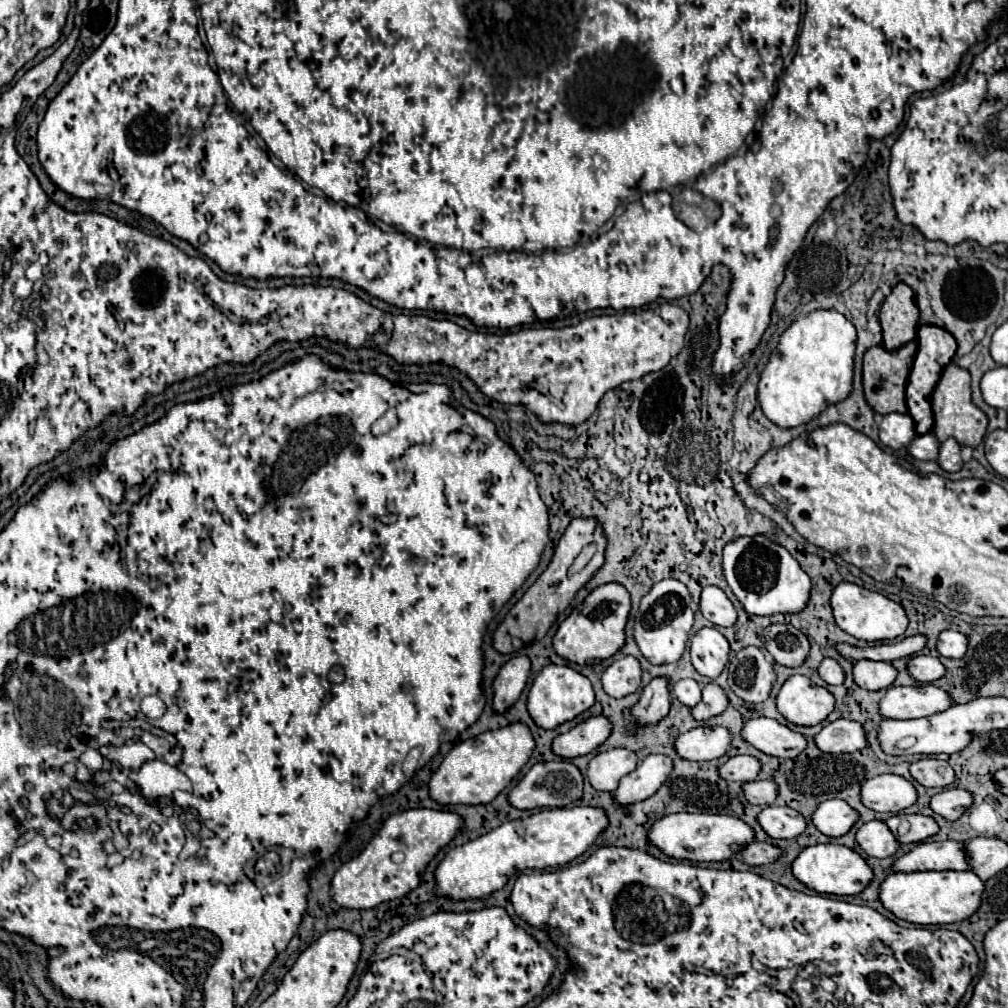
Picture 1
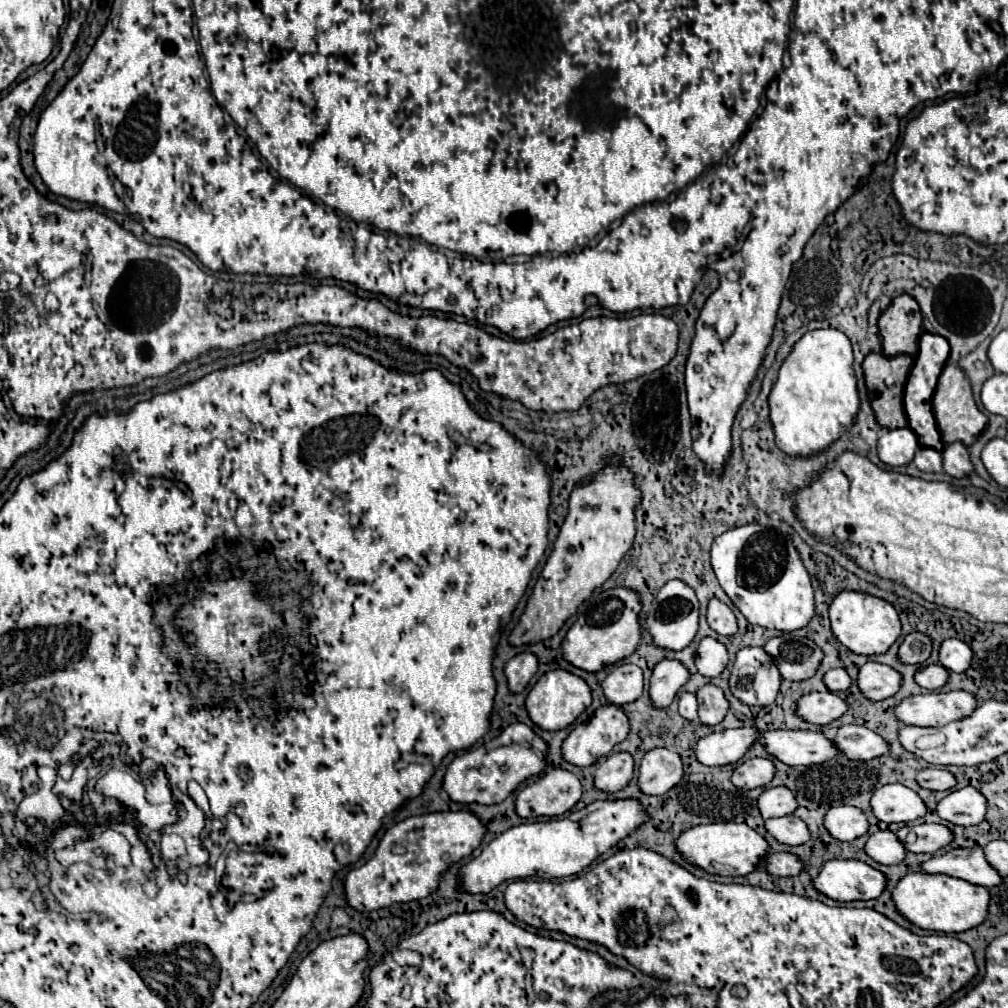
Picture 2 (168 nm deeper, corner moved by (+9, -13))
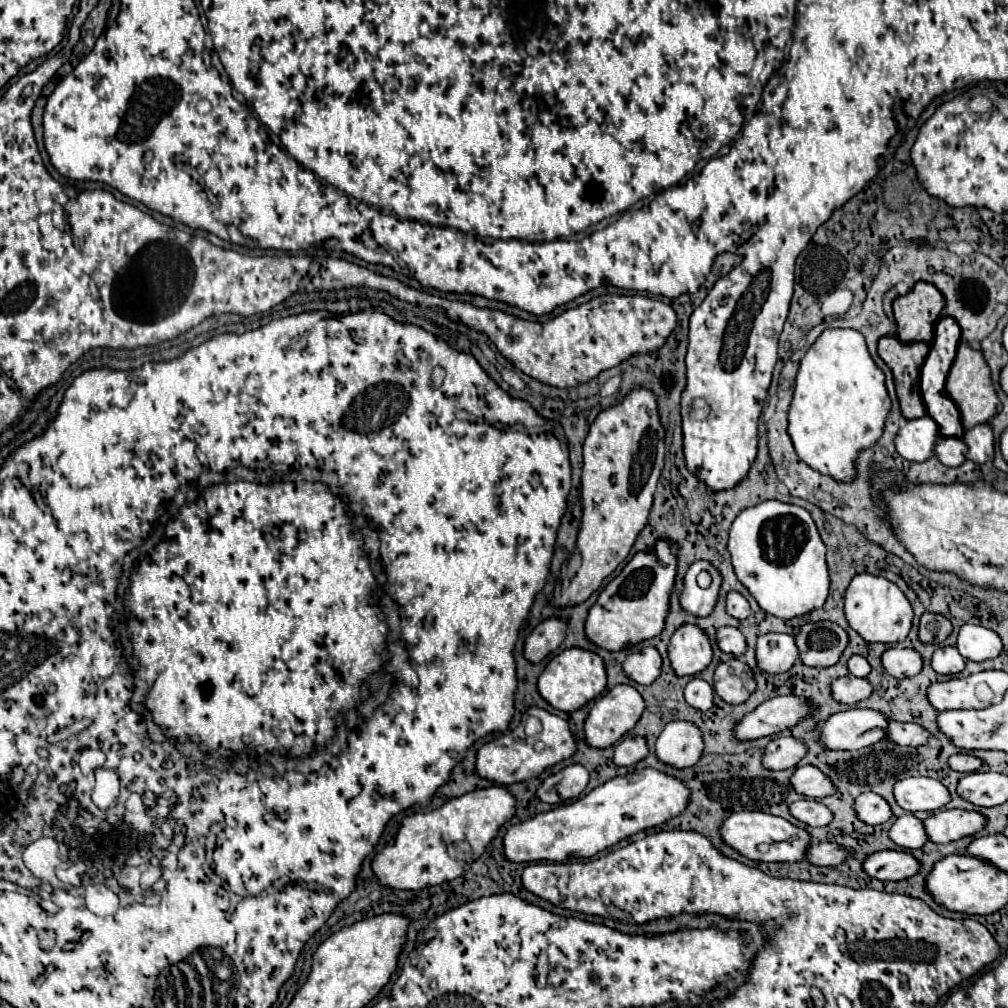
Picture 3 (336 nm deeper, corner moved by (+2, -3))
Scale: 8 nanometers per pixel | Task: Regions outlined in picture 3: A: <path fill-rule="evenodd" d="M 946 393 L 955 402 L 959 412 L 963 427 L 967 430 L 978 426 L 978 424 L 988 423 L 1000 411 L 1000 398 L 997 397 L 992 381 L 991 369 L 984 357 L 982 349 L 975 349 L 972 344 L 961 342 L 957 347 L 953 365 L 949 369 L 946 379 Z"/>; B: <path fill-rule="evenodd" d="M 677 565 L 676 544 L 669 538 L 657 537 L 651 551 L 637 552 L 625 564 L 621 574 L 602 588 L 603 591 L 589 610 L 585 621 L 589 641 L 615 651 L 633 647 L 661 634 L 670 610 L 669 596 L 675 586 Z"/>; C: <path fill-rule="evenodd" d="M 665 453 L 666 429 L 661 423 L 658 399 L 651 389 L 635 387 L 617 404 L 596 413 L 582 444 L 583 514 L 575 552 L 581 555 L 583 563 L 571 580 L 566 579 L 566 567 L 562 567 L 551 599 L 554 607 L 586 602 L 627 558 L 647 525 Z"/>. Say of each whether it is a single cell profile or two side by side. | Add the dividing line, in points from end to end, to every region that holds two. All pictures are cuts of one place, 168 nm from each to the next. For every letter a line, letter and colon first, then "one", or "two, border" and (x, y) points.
A: one
B: one
C: one

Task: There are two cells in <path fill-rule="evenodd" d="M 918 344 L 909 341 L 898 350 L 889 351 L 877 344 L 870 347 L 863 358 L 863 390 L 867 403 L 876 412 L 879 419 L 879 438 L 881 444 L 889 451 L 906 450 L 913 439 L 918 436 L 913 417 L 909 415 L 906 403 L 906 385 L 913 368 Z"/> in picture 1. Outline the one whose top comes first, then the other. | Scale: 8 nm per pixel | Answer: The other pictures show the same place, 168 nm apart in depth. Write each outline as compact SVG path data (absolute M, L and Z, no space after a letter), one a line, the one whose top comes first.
M916 340L909 341L898 350L889 351L877 344L870 347L863 358L863 390L867 403L876 412L877 416L882 417L889 413L907 413L906 385L913 368L918 344Z
M889 413L879 419L879 438L889 451L906 450L917 437L913 417L907 413Z

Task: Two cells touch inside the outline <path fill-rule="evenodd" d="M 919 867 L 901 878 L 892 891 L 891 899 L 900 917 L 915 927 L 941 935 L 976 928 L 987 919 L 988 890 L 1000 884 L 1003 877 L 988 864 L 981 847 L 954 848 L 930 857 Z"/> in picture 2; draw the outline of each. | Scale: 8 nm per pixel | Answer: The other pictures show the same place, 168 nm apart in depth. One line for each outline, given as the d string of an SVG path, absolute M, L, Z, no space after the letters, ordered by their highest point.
M981 847L954 848L946 854L930 857L919 867L928 874L945 874L988 889L996 887L1003 880L999 872L988 864Z
M917 870L898 881L891 899L900 917L913 926L941 935L954 935L976 928L987 919L990 900L988 890L984 886L970 884L953 876L928 874Z

